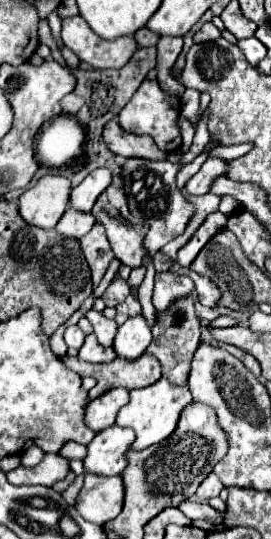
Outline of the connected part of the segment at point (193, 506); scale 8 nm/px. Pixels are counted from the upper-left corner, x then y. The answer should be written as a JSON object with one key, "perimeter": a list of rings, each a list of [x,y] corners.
{"perimeter":[[[186,499],[178,505],[178,509],[188,517],[188,519],[212,519],[212,521],[218,521],[222,523],[224,521],[224,515],[226,513],[218,513],[214,511],[206,501],[192,501],[192,499]]]}

